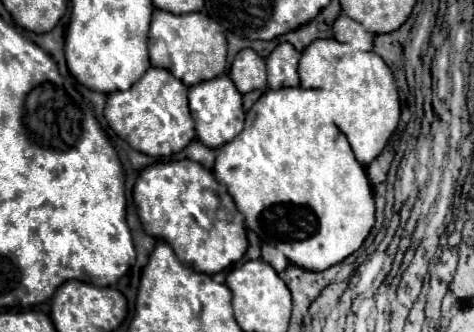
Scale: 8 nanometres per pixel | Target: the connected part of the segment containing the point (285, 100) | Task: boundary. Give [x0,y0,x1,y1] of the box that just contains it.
[215,84,375,270]

